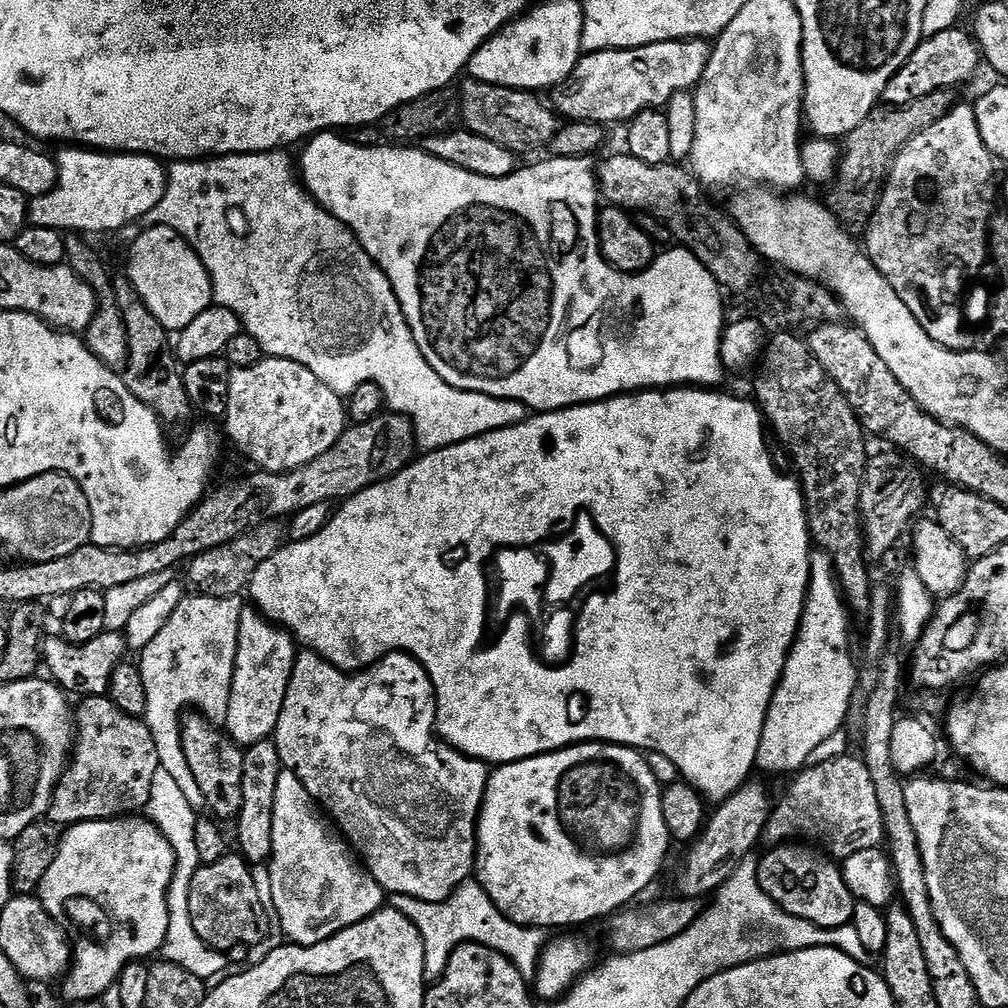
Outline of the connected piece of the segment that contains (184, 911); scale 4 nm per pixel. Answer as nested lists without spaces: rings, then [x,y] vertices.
[[[161,768],[158,774],[154,774],[154,782],[150,785],[150,802],[146,809],[147,819],[155,824],[156,828],[170,842],[170,846],[176,855],[176,869],[172,874],[172,885],[168,887],[168,929],[164,939],[162,956],[165,961],[176,963],[190,974],[196,975],[207,983],[209,989],[222,986],[225,973],[230,965],[223,952],[206,946],[198,934],[194,934],[194,922],[190,922],[190,882],[194,874],[200,868],[201,863],[197,851],[197,843],[194,842],[194,828],[198,819],[198,812],[192,809],[193,801],[182,789],[174,783],[171,774]]]

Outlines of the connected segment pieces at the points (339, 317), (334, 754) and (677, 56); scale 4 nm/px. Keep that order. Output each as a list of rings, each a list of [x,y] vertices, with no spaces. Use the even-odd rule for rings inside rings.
[[[284,150],[275,152],[247,152],[237,156],[218,156],[215,158],[205,158],[202,160],[178,160],[167,165],[168,185],[164,191],[162,202],[150,210],[146,218],[149,225],[161,224],[167,228],[173,228],[185,242],[191,244],[193,250],[202,258],[206,270],[212,279],[212,299],[221,308],[228,308],[237,318],[240,319],[243,331],[253,336],[261,347],[263,355],[268,358],[286,358],[306,366],[306,370],[313,372],[334,394],[342,398],[347,398],[351,392],[358,390],[366,382],[376,383],[384,392],[387,407],[397,416],[406,416],[412,421],[412,428],[416,431],[416,443],[424,452],[433,452],[446,446],[454,446],[458,442],[466,442],[475,436],[481,436],[494,430],[509,428],[515,424],[521,424],[528,419],[529,409],[524,407],[522,402],[517,400],[503,400],[494,398],[490,394],[478,394],[477,392],[467,392],[458,390],[450,386],[422,358],[422,350],[418,350],[418,342],[414,342],[414,334],[404,317],[404,311],[400,309],[398,298],[386,278],[386,274],[366,254],[366,250],[356,240],[356,235],[351,232],[338,218],[329,214],[317,200],[313,200],[308,195],[308,189],[304,187],[299,175],[297,165],[288,157],[289,153]]]
[[[297,651],[274,739],[281,765],[287,771],[293,772],[302,782],[302,786],[306,786],[313,800],[327,813],[340,835],[348,841],[353,853],[359,857],[368,873],[377,880],[385,893],[418,898],[422,902],[442,902],[450,899],[454,890],[458,890],[458,886],[465,884],[473,875],[476,866],[476,824],[480,821],[480,807],[484,801],[490,768],[483,760],[466,756],[451,744],[445,744],[438,738],[436,691],[432,689],[432,680],[423,664],[411,664],[412,659],[409,653],[399,652],[394,660],[380,664],[376,672],[368,672],[368,677],[349,676],[340,668],[335,668],[330,662],[326,662],[326,658],[322,658],[316,652]]]
[[[667,40],[654,42],[641,48],[623,48],[615,52],[589,52],[581,55],[572,73],[550,92],[550,103],[565,121],[594,122],[611,126],[621,120],[627,122],[642,114],[647,108],[663,109],[679,92],[695,89],[706,70],[706,62],[712,53],[707,40]]]

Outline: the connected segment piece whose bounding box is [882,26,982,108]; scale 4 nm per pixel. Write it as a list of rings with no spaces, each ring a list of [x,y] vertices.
[[[957,26],[950,30],[942,30],[942,34],[934,34],[930,38],[920,41],[919,46],[910,54],[910,58],[886,82],[886,90],[882,97],[883,103],[889,108],[901,108],[910,102],[918,102],[926,98],[926,94],[935,92],[947,92],[959,89],[959,84],[964,84],[979,68],[982,68],[982,57],[980,48],[971,31]]]

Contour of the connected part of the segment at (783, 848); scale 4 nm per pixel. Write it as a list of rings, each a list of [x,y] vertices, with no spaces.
[[[789,842],[773,847],[764,857],[759,857],[756,873],[762,890],[779,908],[791,916],[799,916],[819,928],[841,928],[852,923],[852,915],[857,906],[857,899],[846,886],[841,865],[835,859],[829,858],[823,851],[800,842]]]

